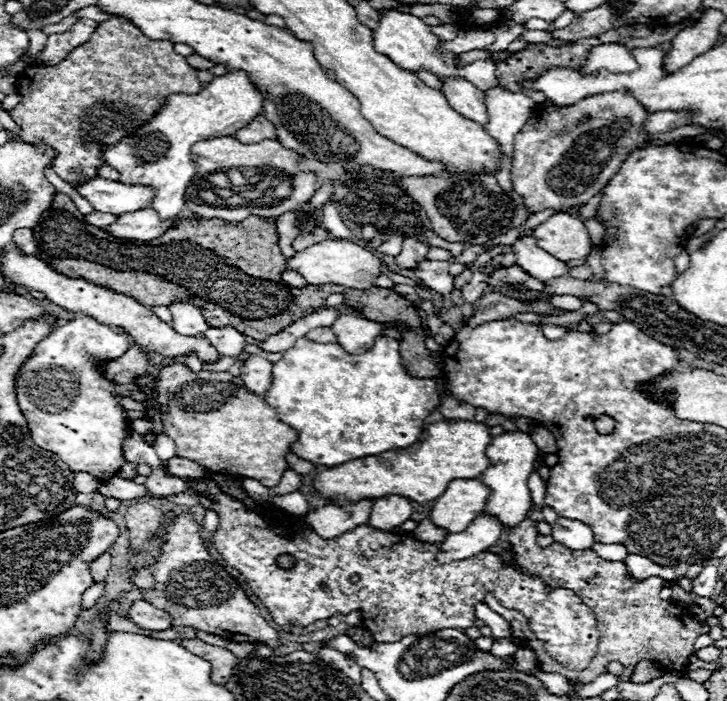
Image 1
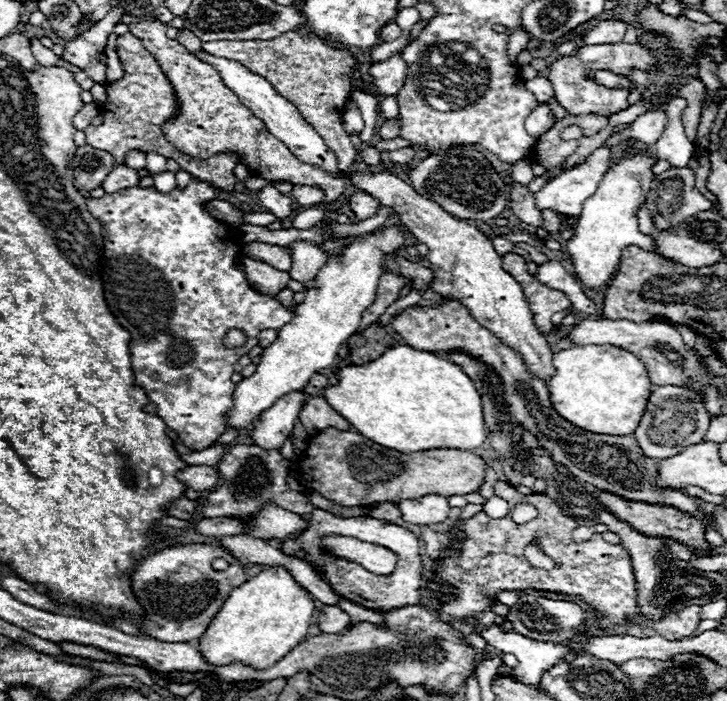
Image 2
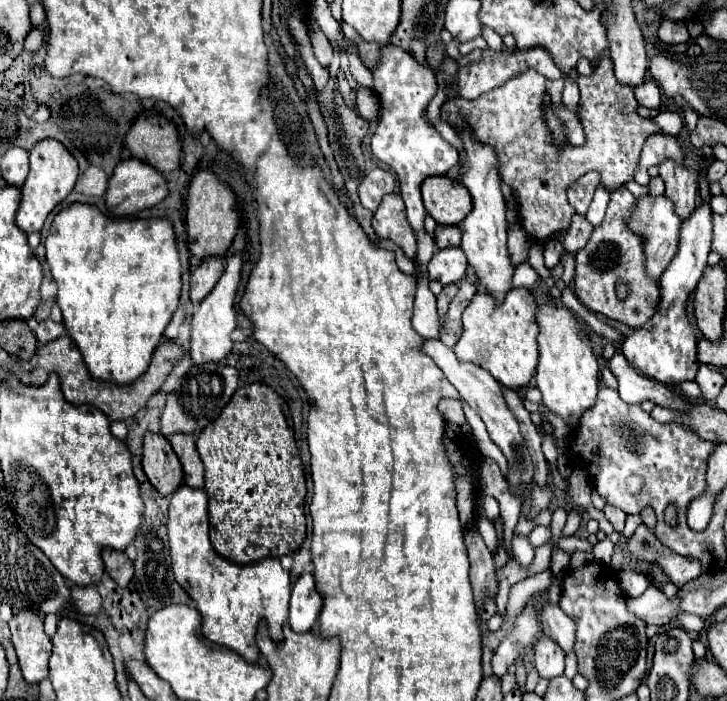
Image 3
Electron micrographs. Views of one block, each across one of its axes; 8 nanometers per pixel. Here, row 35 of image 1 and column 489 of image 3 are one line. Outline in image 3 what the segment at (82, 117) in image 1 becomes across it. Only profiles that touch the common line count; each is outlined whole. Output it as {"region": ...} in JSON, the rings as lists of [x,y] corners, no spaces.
{"region":[[[600,58],[594,66],[594,74],[588,78],[580,76],[578,86],[582,94],[580,122],[586,142],[578,148],[566,146],[566,150],[556,150],[552,134],[544,122],[542,96],[546,92],[546,78],[536,70],[522,72],[476,100],[456,98],[442,106],[442,118],[450,126],[468,122],[480,142],[496,148],[502,180],[512,188],[520,204],[520,222],[524,230],[538,240],[570,226],[574,208],[566,200],[566,188],[572,182],[590,170],[598,170],[608,190],[624,186],[634,178],[644,140],[652,132],[658,132],[656,124],[646,122],[636,114],[638,102],[634,92],[630,86],[618,84],[610,58]]]}

